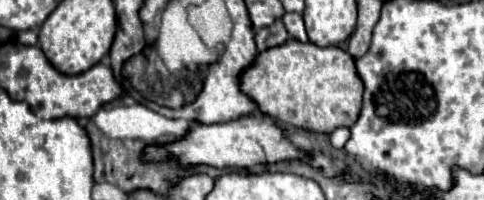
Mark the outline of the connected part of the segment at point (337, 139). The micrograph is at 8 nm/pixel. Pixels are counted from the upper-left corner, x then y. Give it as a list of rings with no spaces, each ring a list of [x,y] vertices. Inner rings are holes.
[[[338,127],[338,129],[334,129],[334,131],[330,133],[330,141],[332,141],[332,145],[334,145],[336,149],[342,149],[344,143],[348,141],[348,137],[350,137],[350,131],[348,131],[346,127]]]

